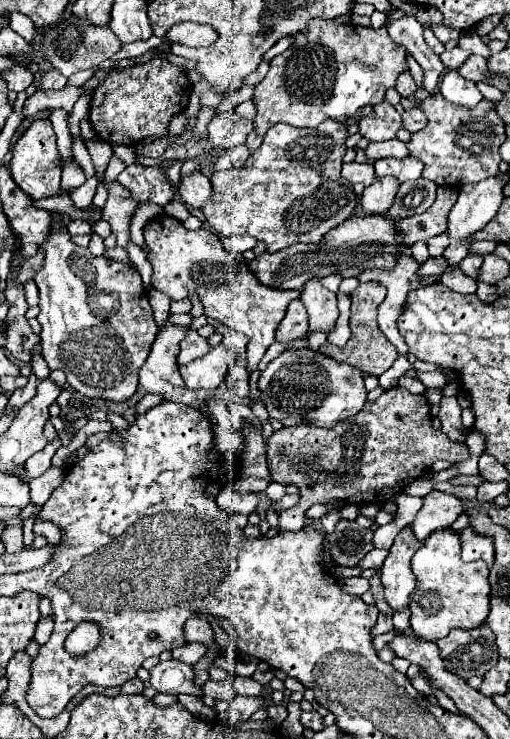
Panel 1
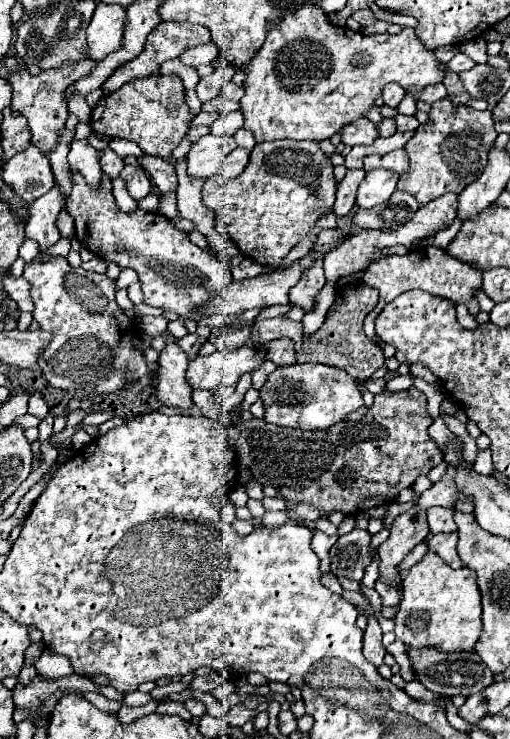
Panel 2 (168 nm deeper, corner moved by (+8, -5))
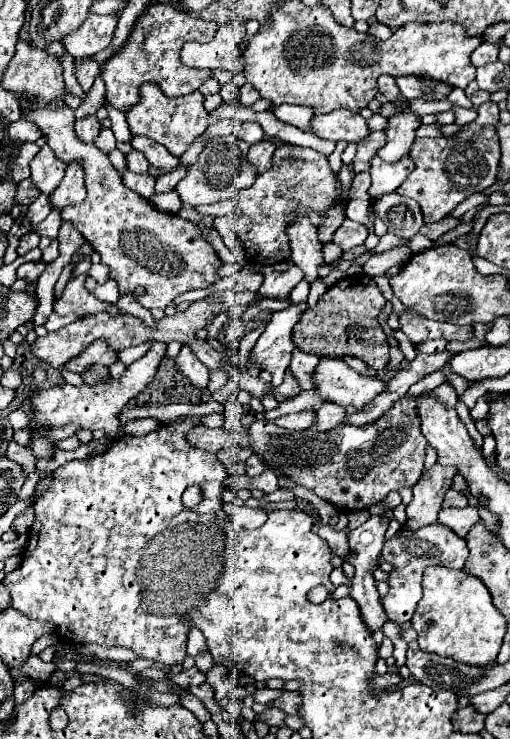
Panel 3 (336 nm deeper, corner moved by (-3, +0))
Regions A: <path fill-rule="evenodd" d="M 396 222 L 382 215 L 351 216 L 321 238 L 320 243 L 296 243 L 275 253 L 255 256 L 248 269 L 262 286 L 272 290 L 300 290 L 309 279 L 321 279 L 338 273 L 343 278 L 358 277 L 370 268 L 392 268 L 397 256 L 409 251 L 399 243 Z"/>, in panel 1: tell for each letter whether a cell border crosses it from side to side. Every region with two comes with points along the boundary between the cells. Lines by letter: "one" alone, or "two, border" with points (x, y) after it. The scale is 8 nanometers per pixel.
A: one

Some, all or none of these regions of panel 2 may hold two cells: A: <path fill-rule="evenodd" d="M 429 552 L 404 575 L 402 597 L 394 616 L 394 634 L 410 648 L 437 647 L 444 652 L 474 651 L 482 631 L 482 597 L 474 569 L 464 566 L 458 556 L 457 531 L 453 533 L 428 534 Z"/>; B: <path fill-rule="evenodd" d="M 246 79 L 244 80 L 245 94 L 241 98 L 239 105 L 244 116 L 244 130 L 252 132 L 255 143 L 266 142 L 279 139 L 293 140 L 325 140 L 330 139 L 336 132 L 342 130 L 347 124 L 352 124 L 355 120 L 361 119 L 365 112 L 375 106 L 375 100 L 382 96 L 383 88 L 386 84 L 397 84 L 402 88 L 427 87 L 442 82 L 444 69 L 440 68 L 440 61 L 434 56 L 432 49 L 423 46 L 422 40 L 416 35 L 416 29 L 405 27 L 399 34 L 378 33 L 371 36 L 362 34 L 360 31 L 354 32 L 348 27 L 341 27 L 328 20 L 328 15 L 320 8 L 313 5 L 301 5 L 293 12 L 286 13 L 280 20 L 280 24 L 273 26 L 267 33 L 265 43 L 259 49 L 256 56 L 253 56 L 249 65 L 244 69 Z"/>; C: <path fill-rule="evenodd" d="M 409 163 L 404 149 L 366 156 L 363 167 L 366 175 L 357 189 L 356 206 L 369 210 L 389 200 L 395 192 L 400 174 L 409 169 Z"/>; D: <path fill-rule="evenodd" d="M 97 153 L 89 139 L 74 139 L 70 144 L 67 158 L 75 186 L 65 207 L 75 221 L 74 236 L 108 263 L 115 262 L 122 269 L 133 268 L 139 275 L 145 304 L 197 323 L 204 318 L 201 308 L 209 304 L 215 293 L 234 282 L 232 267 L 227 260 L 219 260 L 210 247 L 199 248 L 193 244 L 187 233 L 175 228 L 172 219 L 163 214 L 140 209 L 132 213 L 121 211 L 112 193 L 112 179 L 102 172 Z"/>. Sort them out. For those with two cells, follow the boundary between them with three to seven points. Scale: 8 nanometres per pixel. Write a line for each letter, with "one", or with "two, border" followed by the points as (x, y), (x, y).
A: two, border (429, 551), (434, 551), (451, 567), (463, 567)
B: one
C: two, border (366, 172), (376, 167), (383, 167), (399, 175)
D: two, border (71, 169), (78, 171), (82, 178), (93, 188), (100, 186), (104, 173)

